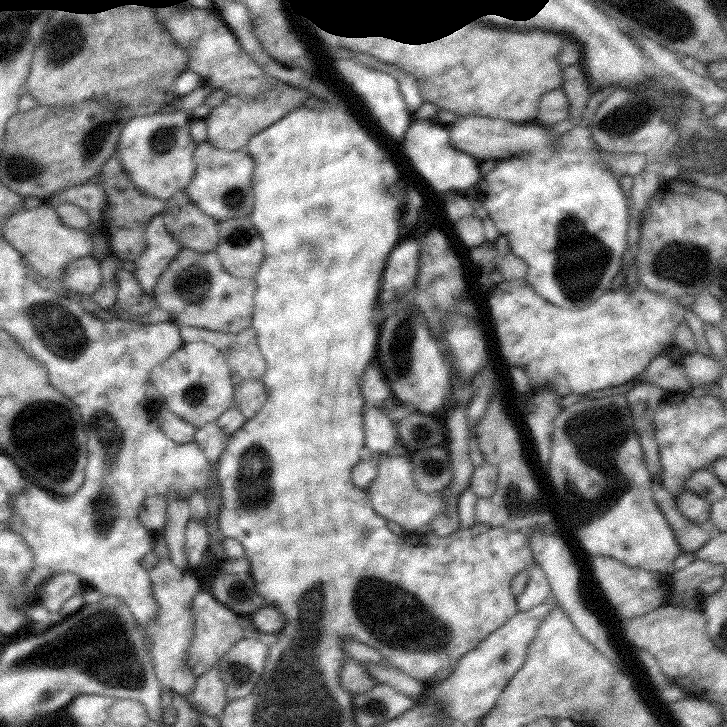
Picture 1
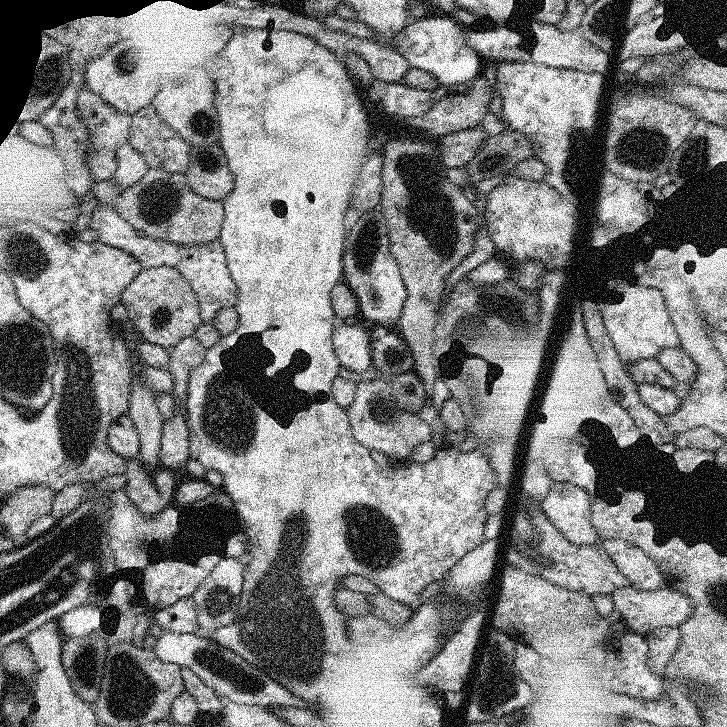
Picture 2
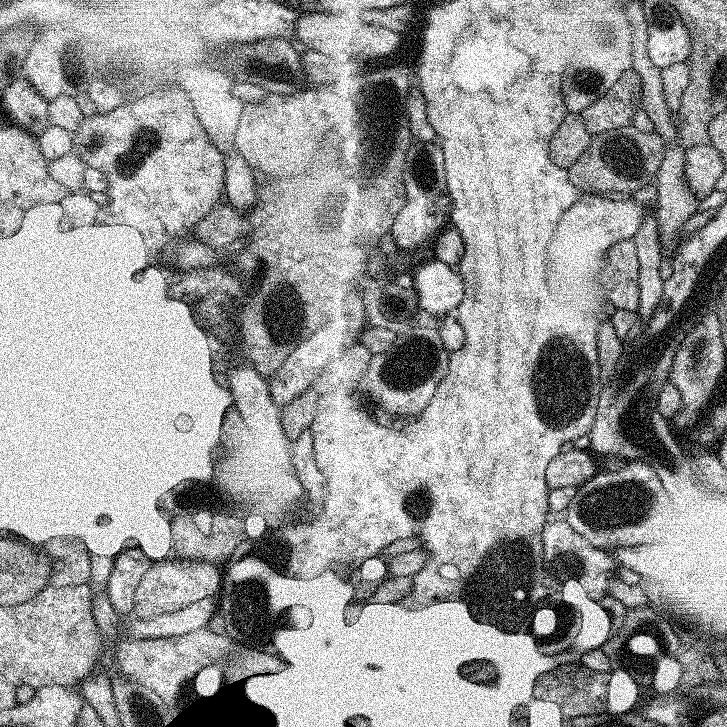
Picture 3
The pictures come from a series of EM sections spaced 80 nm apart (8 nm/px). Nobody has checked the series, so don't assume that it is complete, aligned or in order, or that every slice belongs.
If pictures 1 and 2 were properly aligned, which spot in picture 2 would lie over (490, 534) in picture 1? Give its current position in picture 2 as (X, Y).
(462, 458)

